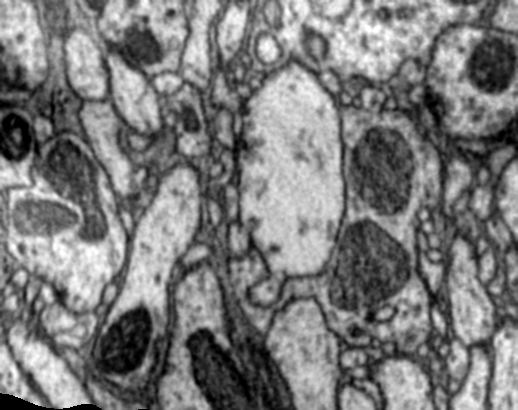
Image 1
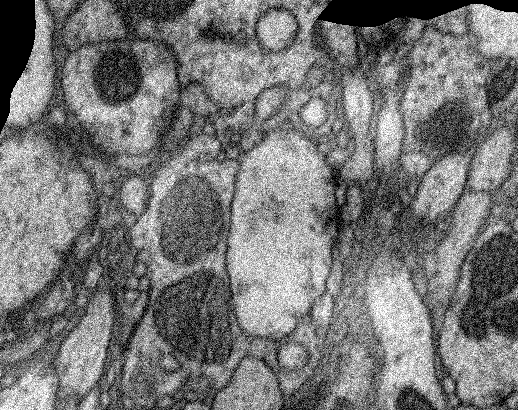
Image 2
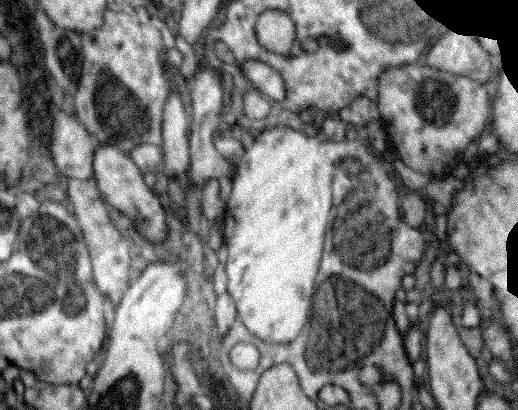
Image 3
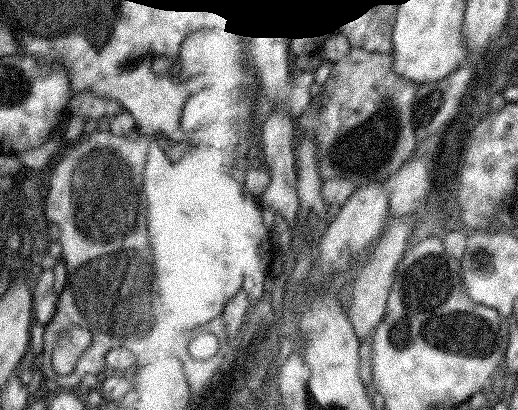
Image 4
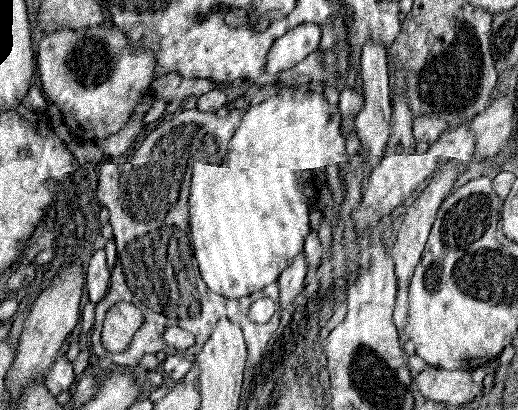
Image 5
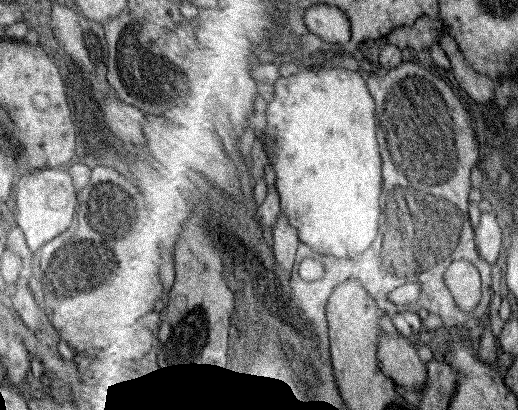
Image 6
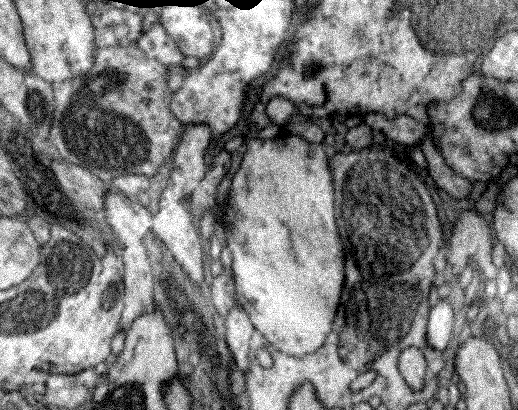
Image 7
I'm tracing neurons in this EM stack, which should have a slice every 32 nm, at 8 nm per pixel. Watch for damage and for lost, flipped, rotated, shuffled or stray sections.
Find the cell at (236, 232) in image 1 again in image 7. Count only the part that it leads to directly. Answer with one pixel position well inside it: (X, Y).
(238, 325)

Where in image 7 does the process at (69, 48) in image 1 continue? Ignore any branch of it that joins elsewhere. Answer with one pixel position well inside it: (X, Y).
(80, 185)

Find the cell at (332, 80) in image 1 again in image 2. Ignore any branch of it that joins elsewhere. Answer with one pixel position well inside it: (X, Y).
(250, 138)

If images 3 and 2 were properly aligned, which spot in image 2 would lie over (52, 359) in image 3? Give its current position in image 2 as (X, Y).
(490, 380)

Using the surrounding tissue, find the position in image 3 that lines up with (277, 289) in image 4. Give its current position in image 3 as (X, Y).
(211, 264)

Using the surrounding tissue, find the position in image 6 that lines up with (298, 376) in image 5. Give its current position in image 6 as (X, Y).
(260, 333)

